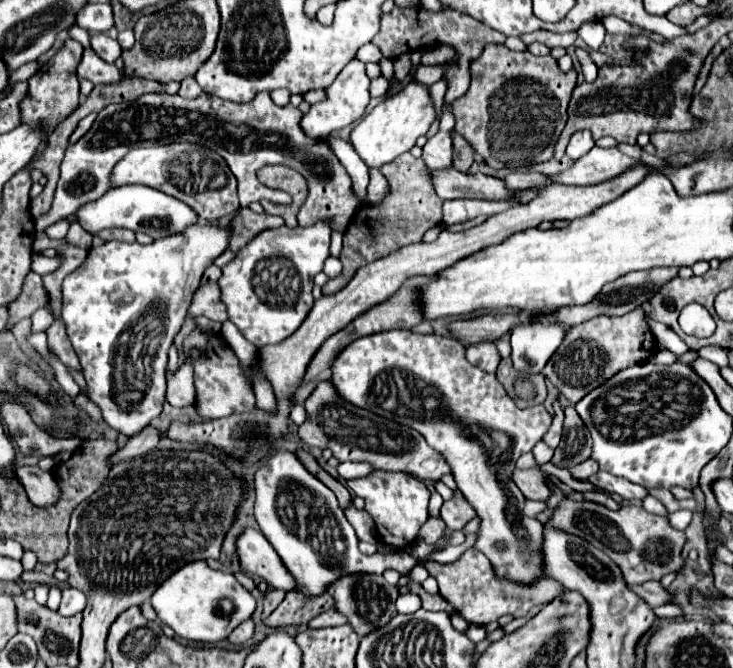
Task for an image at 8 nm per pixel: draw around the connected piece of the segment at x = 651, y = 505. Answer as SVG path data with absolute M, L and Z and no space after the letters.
M647 495L646 499L643 500L643 507L650 513L668 517L668 511L665 506L659 500L650 495Z

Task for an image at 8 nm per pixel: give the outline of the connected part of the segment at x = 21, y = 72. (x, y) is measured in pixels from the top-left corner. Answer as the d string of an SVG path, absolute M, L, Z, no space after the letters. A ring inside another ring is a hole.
M28 62L28 64L24 64L22 68L18 68L16 72L10 74L10 84L18 82L18 80L28 80L28 78L38 70L38 68L40 68L38 62Z

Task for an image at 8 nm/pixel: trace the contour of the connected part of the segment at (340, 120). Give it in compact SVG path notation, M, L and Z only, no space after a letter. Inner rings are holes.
M358 58L350 60L350 64L346 64L342 68L342 72L338 74L338 78L334 80L334 84L326 90L328 100L326 102L318 102L312 104L310 112L304 114L300 126L306 132L306 136L310 138L326 138L332 132L338 132L340 128L348 126L350 122L358 120L364 114L366 104L370 102L370 94L368 94L368 86L370 86L370 78L366 74L366 66L364 62L360 62Z

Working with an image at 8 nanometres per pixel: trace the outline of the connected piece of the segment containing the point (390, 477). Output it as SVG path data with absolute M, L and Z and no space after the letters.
M372 472L370 476L348 480L346 486L366 502L366 512L376 522L378 538L394 548L406 548L414 544L420 526L428 520L430 492L420 478L404 472Z

